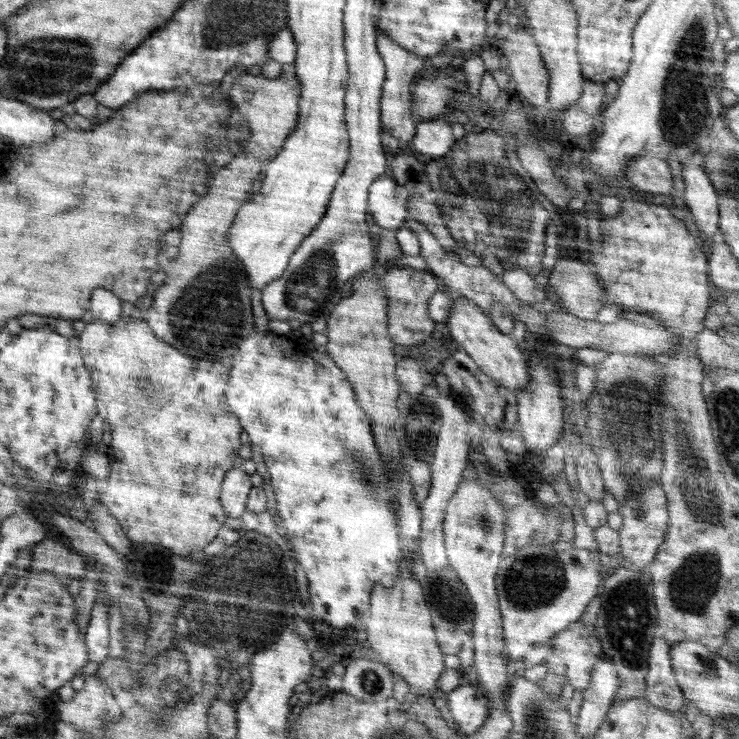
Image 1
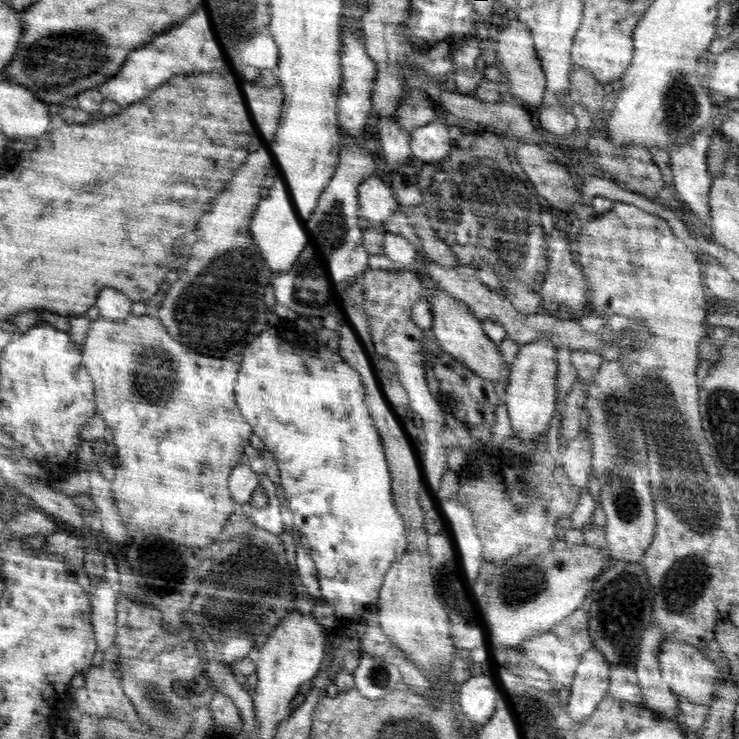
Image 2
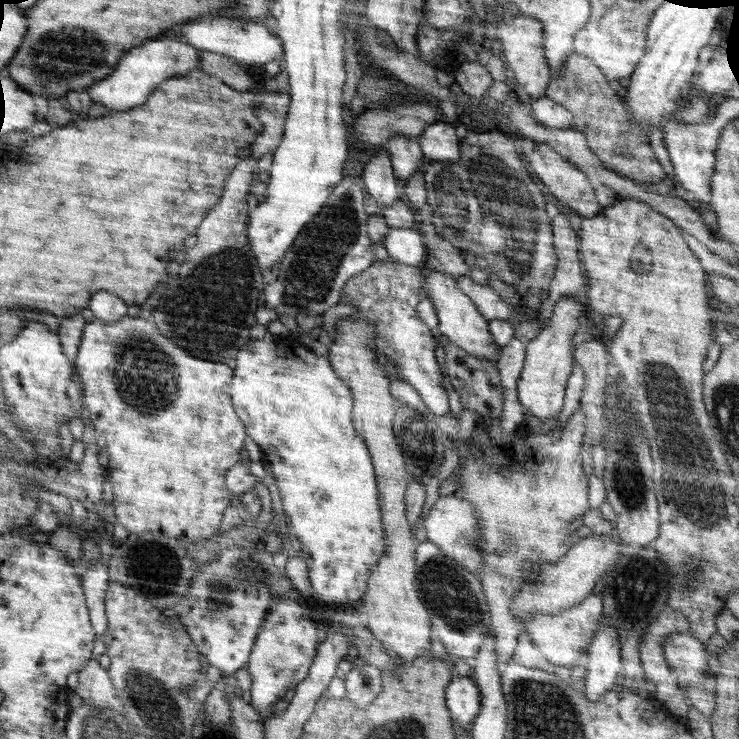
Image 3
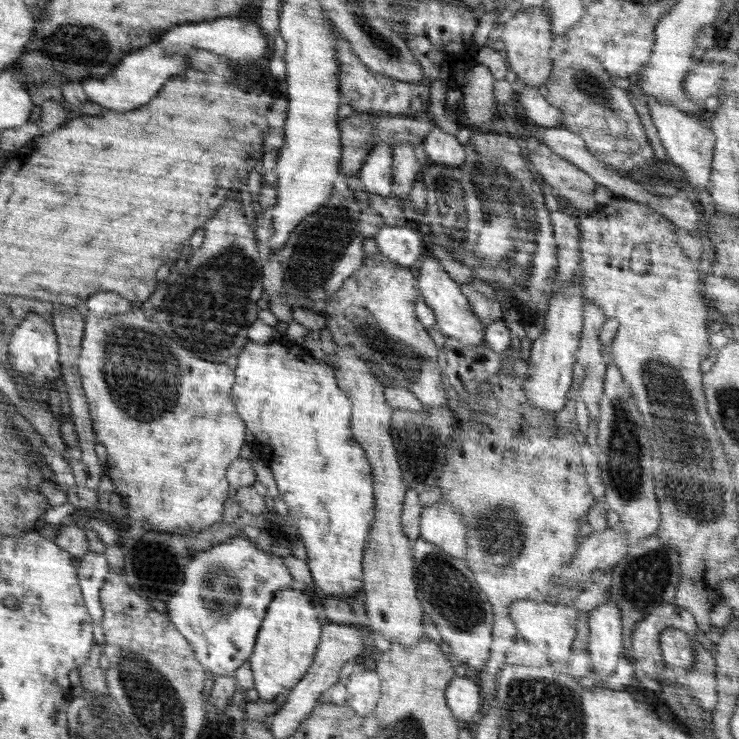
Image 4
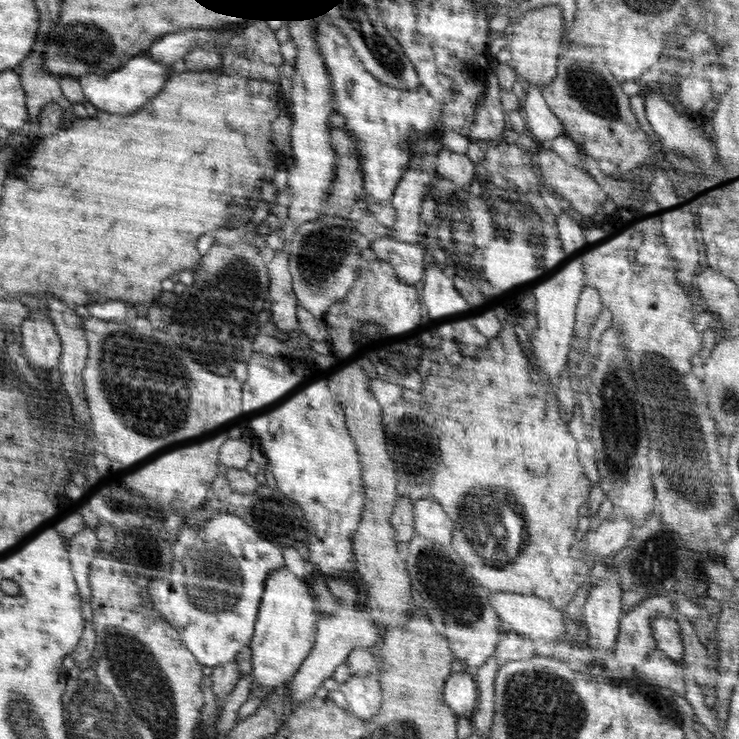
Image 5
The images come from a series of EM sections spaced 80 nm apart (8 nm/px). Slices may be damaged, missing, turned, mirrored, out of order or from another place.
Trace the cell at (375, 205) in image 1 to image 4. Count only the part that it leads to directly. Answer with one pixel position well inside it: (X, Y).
(378, 175)

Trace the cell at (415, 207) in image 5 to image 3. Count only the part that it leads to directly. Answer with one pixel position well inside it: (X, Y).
(407, 156)

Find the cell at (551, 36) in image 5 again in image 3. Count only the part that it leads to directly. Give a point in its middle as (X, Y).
(523, 42)

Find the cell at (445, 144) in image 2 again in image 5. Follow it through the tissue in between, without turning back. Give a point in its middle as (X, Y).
(458, 168)

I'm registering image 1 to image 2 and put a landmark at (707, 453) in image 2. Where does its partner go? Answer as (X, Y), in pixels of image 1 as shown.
(714, 450)

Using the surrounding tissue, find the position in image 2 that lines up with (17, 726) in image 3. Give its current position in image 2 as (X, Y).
(20, 725)

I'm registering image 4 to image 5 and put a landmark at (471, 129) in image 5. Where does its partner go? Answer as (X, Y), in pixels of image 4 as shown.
(465, 118)

